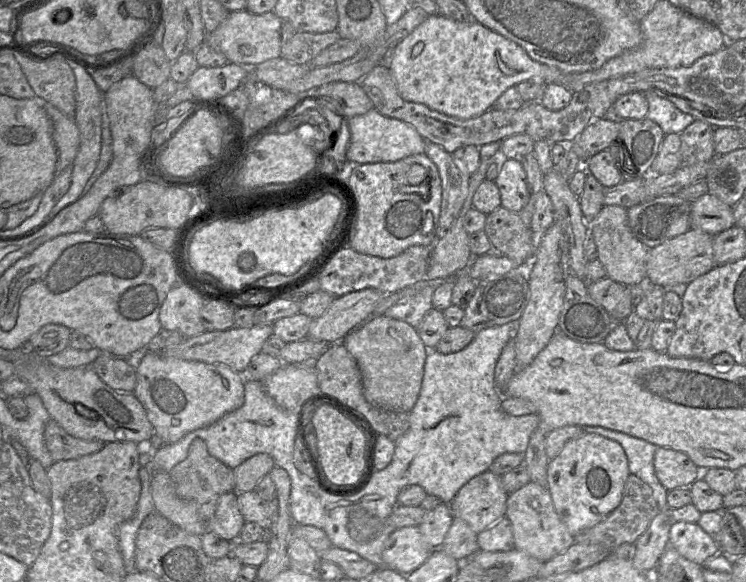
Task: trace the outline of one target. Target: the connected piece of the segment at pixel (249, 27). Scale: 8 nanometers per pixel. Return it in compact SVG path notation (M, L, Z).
M245 9L230 12L217 29L207 34L204 43L209 43L215 50L224 54L228 63L254 68L269 59L280 57L282 45L295 33L293 26L273 11L253 14Z

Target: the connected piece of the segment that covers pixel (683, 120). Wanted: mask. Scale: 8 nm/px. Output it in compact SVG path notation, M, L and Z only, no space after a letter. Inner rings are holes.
M644 92L648 101L647 118L656 122L665 135L678 133L686 129L695 118L678 109L670 100L653 92Z

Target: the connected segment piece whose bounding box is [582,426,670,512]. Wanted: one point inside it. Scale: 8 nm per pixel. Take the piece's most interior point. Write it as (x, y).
(639, 453)

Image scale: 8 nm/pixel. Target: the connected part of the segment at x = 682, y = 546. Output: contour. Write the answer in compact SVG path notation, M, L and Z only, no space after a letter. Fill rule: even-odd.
M691 522L671 523L669 545L681 556L698 565L719 553L715 541L697 523Z

